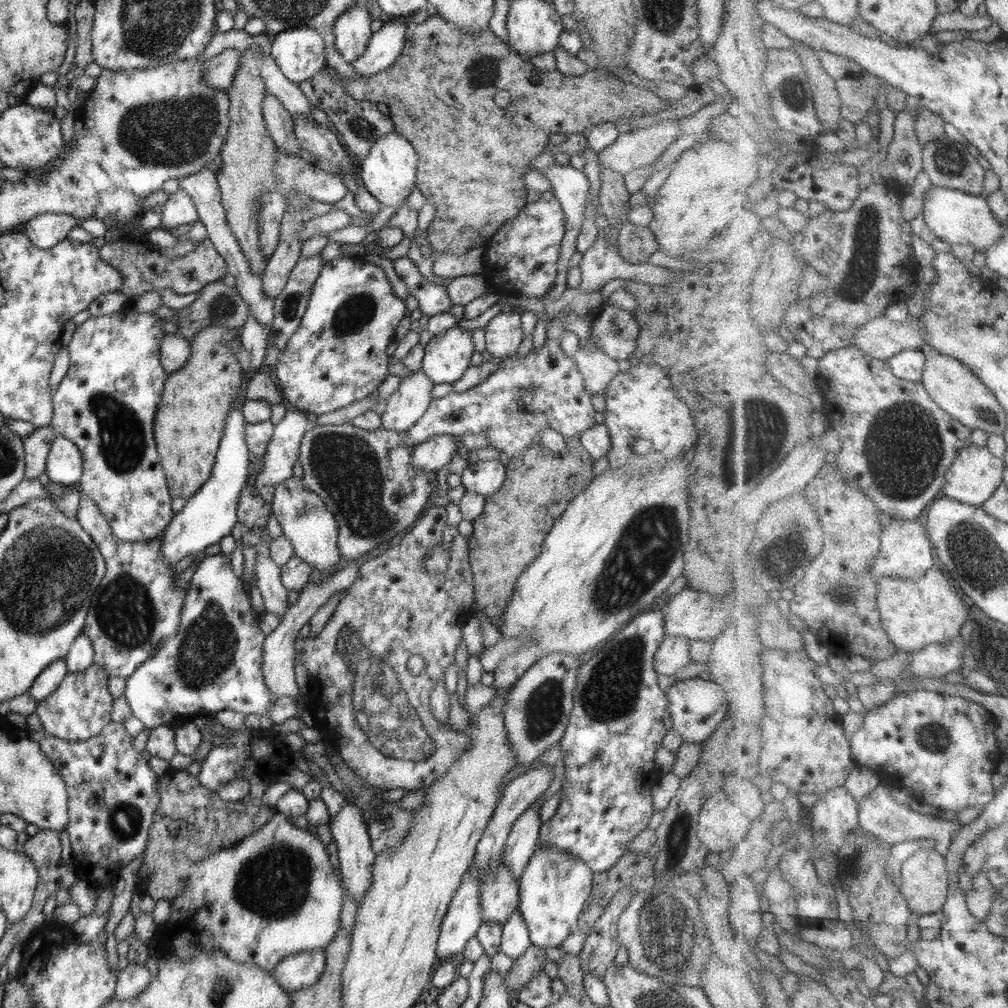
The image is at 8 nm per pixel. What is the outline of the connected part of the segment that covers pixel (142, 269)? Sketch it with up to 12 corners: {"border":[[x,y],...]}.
{"border":[[123,233],[99,256],[137,298],[165,288],[182,295],[227,273],[210,239],[164,258]]}

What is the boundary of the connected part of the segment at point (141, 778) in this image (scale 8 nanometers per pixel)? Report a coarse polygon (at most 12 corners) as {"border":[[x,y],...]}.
{"border":[[122,723],[39,742],[67,786],[73,867],[143,854],[159,778]]}

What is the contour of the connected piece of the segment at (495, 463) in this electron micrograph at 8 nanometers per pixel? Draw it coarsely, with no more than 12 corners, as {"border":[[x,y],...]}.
{"border":[[500,460],[459,468],[462,486],[489,496],[506,480]]}

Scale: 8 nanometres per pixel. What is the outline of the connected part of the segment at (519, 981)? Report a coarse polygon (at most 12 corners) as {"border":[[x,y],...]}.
{"border":[[531,945],[502,974],[508,992],[544,973],[544,950]]}

